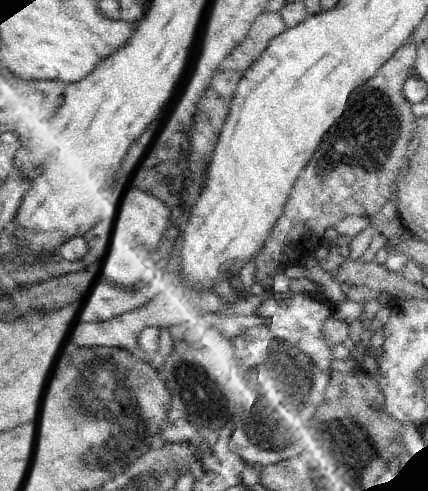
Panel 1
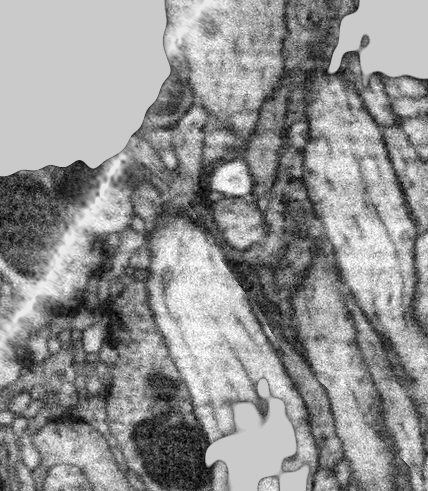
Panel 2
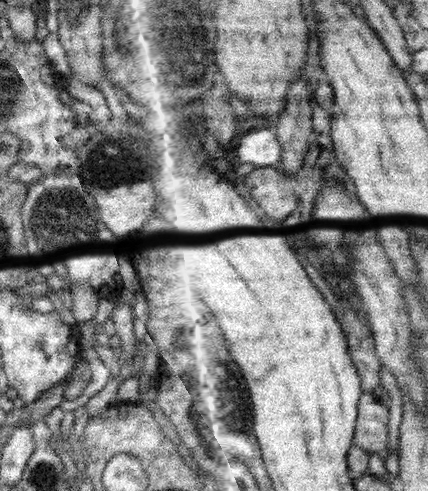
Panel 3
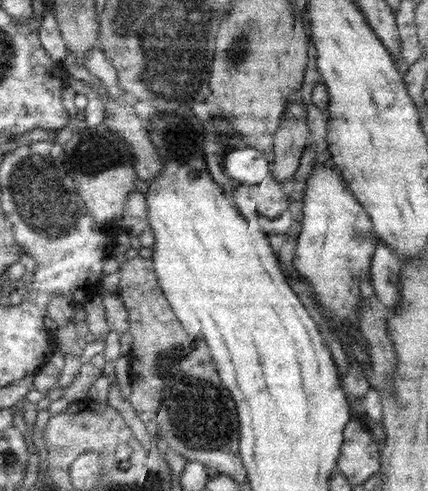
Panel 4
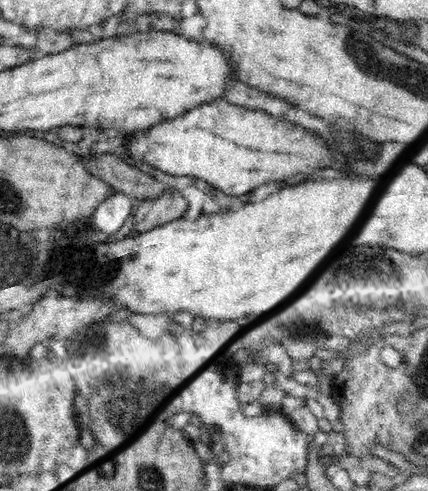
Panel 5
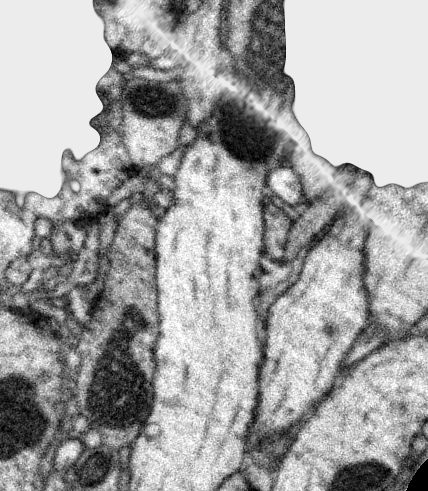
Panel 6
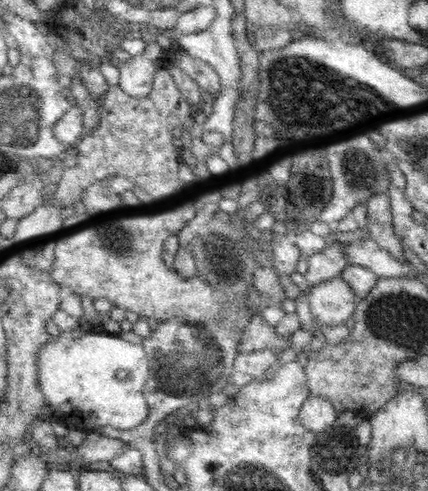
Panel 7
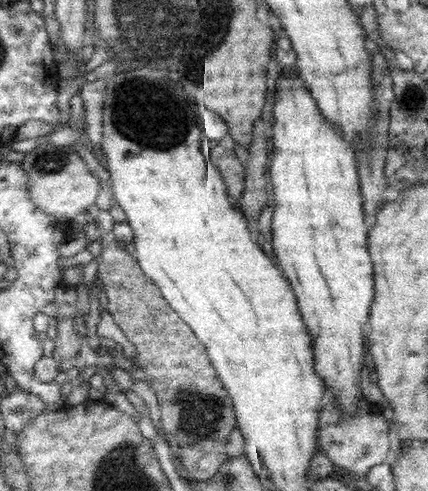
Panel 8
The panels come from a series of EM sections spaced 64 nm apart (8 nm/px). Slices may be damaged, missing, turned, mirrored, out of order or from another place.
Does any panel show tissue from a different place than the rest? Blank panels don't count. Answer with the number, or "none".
7

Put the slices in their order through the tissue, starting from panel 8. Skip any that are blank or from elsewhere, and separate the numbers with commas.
8, 6, 5, 4, 3, 2, 1

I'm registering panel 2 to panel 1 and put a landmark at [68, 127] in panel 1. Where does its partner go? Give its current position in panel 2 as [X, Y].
[387, 208]

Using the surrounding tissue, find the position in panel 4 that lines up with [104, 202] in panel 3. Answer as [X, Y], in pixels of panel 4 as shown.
[93, 187]

